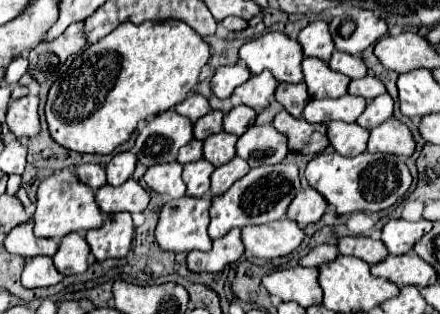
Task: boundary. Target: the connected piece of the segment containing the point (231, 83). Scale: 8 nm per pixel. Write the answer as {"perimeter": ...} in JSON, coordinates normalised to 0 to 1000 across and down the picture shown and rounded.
{"perimeter":[[[539,201],[539,207],[520,207],[520,213],[498,213],[493,232],[484,239],[480,252],[480,283],[493,309],[511,315],[520,309],[548,264],[557,264],[561,252],[570,245],[570,226],[552,207],[552,201]]]}

